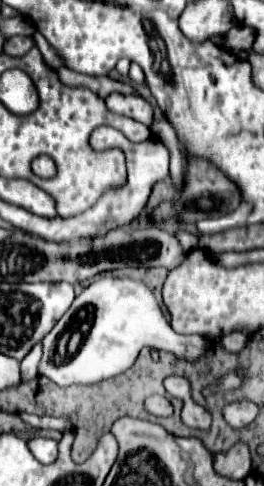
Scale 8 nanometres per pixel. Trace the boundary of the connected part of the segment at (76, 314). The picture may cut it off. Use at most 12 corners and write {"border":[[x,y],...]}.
{"border":[[102,275],[44,337],[38,373],[116,377],[142,347],[196,361],[144,281]]}

